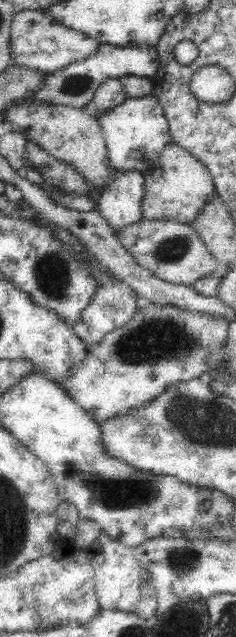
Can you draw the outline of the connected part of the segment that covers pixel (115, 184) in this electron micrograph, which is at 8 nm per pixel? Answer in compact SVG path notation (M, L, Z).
M116 170L111 179L100 192L97 211L118 235L123 227L143 219L144 176L136 170Z

